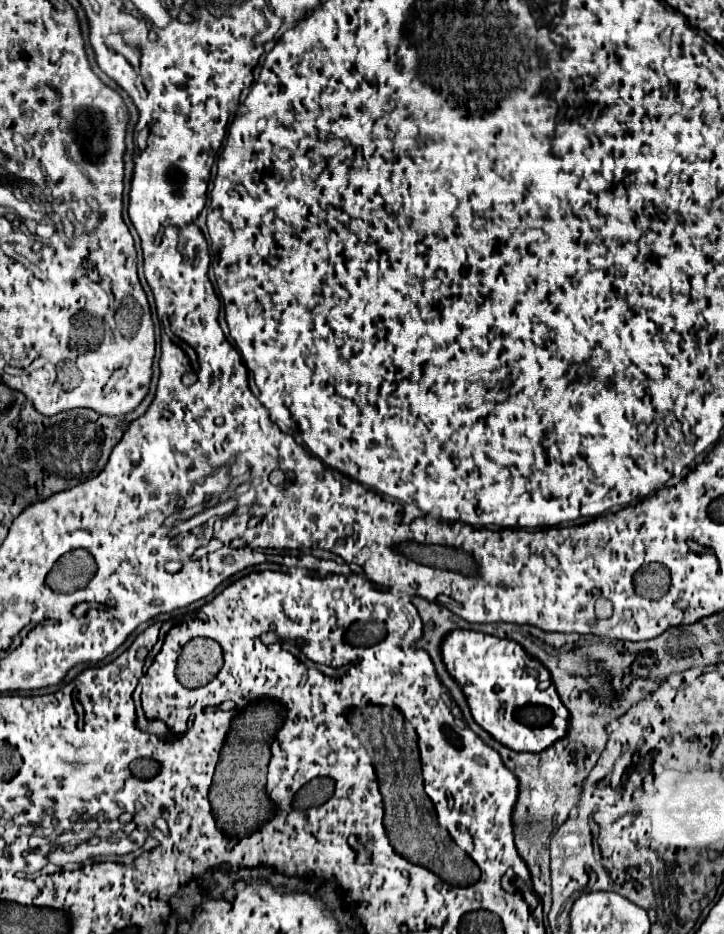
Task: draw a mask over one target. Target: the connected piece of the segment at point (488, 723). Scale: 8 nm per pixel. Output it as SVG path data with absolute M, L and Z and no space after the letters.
M454 630L446 636L446 644L442 644L442 658L448 672L456 678L462 686L474 720L498 742L508 746L516 752L542 752L556 744L558 740L566 738L570 726L570 714L562 704L556 686L550 678L550 672L530 656L520 644L508 638L496 638L484 632L474 630Z

